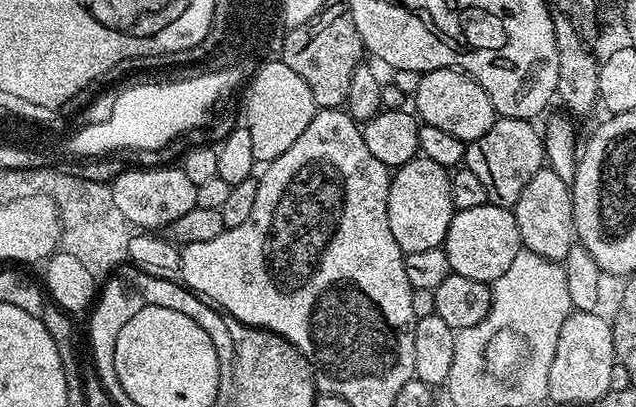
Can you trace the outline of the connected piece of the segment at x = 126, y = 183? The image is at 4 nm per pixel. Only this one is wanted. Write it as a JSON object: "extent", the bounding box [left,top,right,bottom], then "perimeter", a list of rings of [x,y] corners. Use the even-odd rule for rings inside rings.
{"extent":[108,167,194,231],"perimeter":[[[127,167],[108,189],[108,197],[114,200],[118,213],[126,221],[138,225],[142,231],[158,231],[168,227],[187,211],[188,202],[194,196],[194,184],[180,167]]]}

